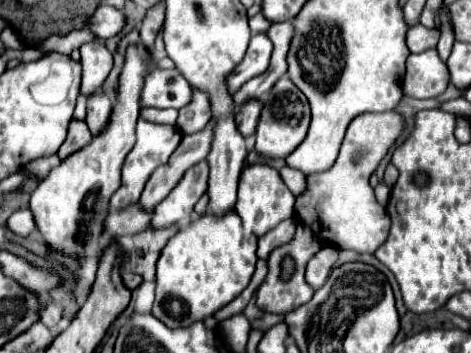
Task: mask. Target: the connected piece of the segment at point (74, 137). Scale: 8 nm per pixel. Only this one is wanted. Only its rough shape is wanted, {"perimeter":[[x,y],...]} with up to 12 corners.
{"perimeter":[[73,119],[59,147],[59,159],[75,153],[91,139],[85,121]]}

